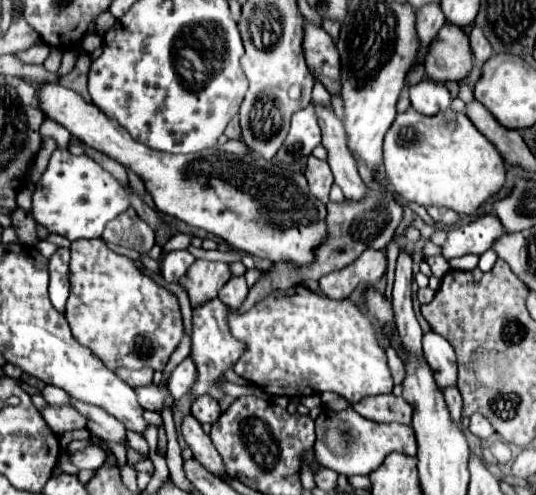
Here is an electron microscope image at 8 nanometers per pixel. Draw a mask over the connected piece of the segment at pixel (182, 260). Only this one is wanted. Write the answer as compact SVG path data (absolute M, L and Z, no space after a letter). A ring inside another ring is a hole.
M171 251L165 255L163 263L161 263L161 275L167 283L177 283L187 269L191 267L191 263L195 261L195 257L189 251Z

